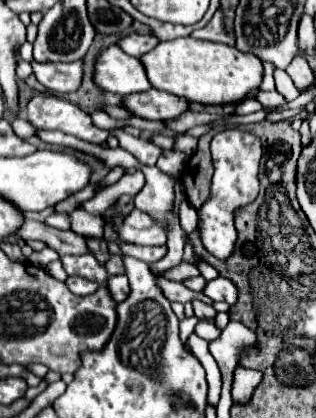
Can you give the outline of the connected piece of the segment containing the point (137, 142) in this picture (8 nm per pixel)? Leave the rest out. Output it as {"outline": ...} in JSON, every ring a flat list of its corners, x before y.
{"outline":[[120,128,110,130,110,134,118,138,120,148,132,152,142,164,152,166,152,164,156,164,156,160,160,158,160,154,164,154,164,148,156,146,154,142,148,142,148,140,142,140,142,138,134,138,134,136,126,134,126,132,120,130]]}

